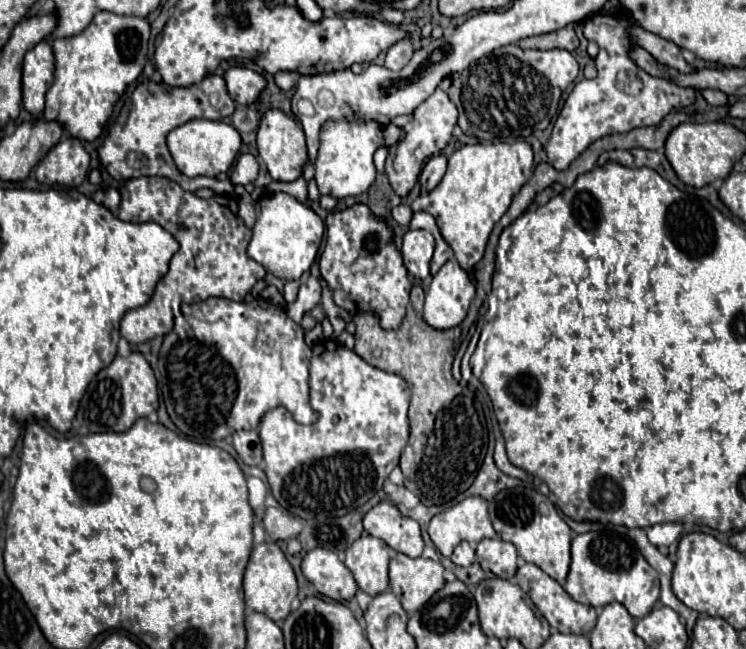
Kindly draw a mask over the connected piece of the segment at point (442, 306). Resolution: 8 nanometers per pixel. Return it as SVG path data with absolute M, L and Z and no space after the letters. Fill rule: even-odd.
M449 260L429 284L423 318L431 328L453 328L467 316L473 296L475 286L469 274L459 266L457 260Z

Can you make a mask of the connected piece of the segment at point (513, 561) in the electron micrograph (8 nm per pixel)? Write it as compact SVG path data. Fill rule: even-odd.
M501 538L481 540L477 546L477 560L483 570L497 578L511 580L517 572L517 550L511 542L503 542Z

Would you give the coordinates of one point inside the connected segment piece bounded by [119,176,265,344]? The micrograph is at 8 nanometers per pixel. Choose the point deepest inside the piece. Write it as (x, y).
(212, 260)

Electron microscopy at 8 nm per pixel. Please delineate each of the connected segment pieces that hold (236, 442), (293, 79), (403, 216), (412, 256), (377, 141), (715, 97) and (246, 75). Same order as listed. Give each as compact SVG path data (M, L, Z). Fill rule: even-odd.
M237 430L233 434L233 446L241 456L241 460L249 466L257 466L263 460L261 440L255 430Z
M279 72L279 74L275 74L275 82L283 90L291 90L297 84L297 80L299 80L299 74L295 74L295 72Z
M401 204L401 206L397 206L397 208L393 210L393 218L395 218L399 224L405 224L405 226L409 226L409 222L411 222L411 216L413 216L413 212L411 212L411 208L409 208L407 204Z
M409 230L403 238L401 254L407 272L417 280L429 278L429 262L433 256L433 236L427 230Z
M325 122L319 136L319 156L315 160L315 180L319 192L337 200L365 192L375 182L377 170L373 164L373 154L381 144L383 128L377 122Z
M703 90L703 98L713 106L727 106L729 98L721 90Z
M231 68L225 72L225 82L231 98L239 98L239 104L253 104L267 88L267 78L249 68Z

